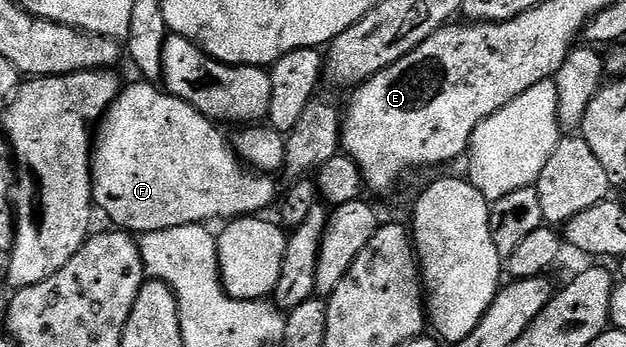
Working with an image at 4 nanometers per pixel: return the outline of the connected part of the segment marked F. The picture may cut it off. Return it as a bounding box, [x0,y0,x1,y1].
[92,79,277,235]

